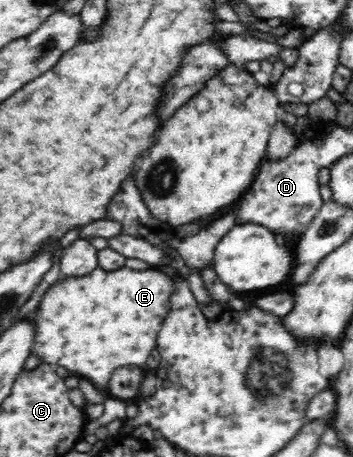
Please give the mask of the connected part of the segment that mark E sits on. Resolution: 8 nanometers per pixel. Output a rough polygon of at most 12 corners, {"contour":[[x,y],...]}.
{"contour":[[97,268],[47,290],[31,356],[95,382],[145,366],[173,276]]}

